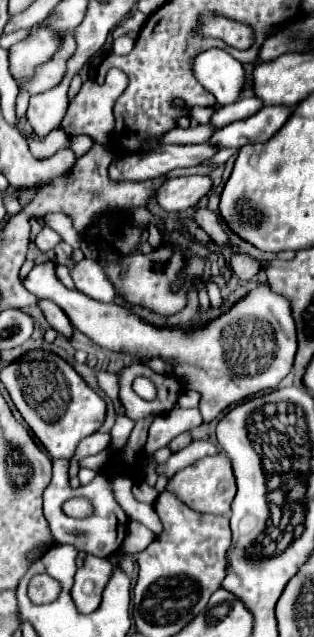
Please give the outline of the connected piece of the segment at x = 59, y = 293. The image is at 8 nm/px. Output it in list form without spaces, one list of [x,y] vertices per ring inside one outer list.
[[[52,261],[34,265],[24,287],[38,299],[56,303],[68,315],[72,325],[102,349],[134,355],[140,363],[148,363],[154,357],[166,361],[172,367],[172,375],[180,379],[186,389],[200,393],[200,413],[206,423],[218,417],[228,405],[252,393],[276,389],[294,365],[298,345],[290,301],[272,293],[266,283],[252,289],[226,313],[202,327],[158,327],[144,321],[126,305],[106,305],[76,289],[66,289],[58,281]]]

